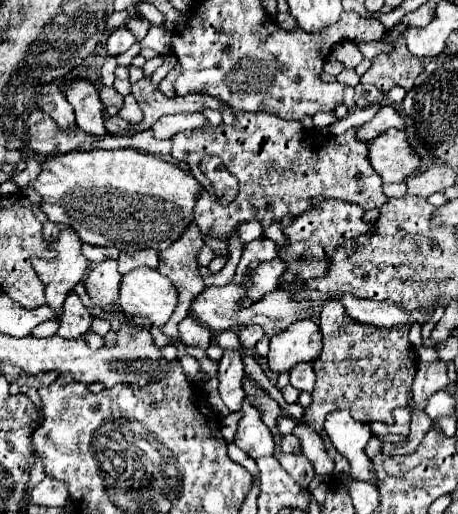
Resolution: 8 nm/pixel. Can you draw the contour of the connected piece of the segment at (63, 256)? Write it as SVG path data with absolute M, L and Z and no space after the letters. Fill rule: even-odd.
M59 225L59 229L59 239L49 245L49 249L57 251L57 259L33 259L33 267L45 285L45 305L53 309L57 319L61 317L61 307L67 293L73 289L75 283L79 283L89 265L89 261L81 253L81 241L77 239L77 235L69 227L65 229L63 225Z

